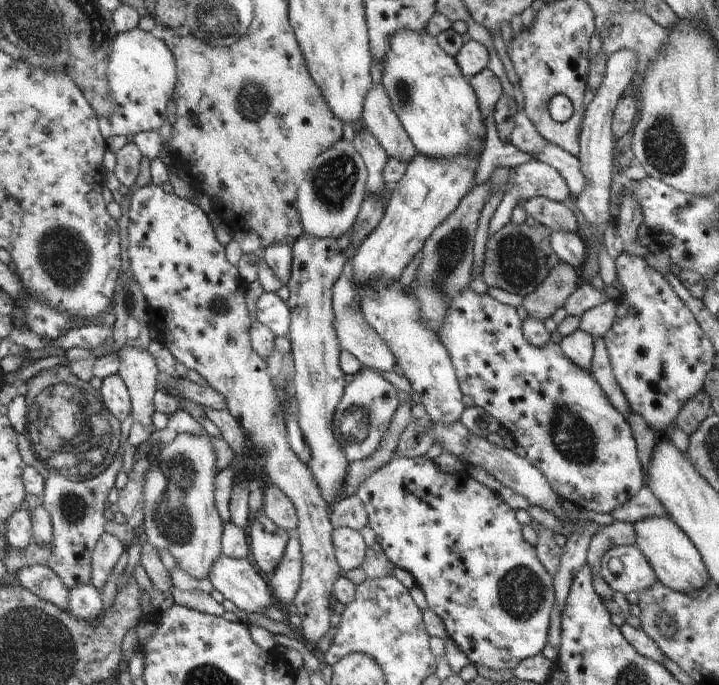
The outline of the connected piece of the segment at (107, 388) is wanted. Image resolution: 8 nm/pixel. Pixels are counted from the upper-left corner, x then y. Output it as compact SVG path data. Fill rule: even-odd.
M118 375L107 376L96 393L106 410L115 416L115 424L121 423L131 414L131 398L128 387Z

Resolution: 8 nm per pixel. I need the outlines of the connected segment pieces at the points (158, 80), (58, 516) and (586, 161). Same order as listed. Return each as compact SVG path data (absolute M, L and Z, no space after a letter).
M136 27L135 29L118 33L117 37L112 39L111 52L109 53L109 61L107 64L107 81L111 90L111 96L113 98L113 103L111 104L111 115L108 117L112 128L112 134L124 134L124 136L128 136L128 134L135 135L136 133L141 133L144 131L157 131L167 118L166 104L173 100L173 94L175 93L175 88L177 87L177 68L174 55L170 52L170 49L166 46L166 43L154 32L149 33Z
M117 454L106 470L83 482L70 480L62 471L52 471L51 475L45 478L42 506L51 516L53 526L52 556L45 565L53 570L66 588L76 588L90 582L91 556L98 539L105 533L104 524L107 523L104 516L106 499L114 488L122 463L123 455Z
M620 49L608 56L604 80L602 80L601 87L595 92L594 99L585 110L577 158L580 161L587 185L580 196L576 198L576 206L584 218L598 230L604 231L608 220L613 221L608 209L610 206L610 184L612 184L611 174L617 169L616 140L611 129L613 114L624 90L630 86L630 82L637 82L638 68L636 65L639 64L640 59L637 52L630 49Z

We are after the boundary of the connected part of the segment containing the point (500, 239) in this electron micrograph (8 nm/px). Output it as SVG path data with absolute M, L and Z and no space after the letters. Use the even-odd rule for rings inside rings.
M509 221L493 236L487 238L484 266L481 270L483 281L490 287L502 288L518 296L528 296L542 283L547 274L561 261L550 244L552 230L547 226L536 224L534 228L528 224Z

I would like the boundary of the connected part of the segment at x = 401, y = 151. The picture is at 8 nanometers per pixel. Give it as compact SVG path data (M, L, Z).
M373 84L368 89L361 117L366 128L378 140L389 158L409 163L419 153L394 112L385 88L381 84Z

